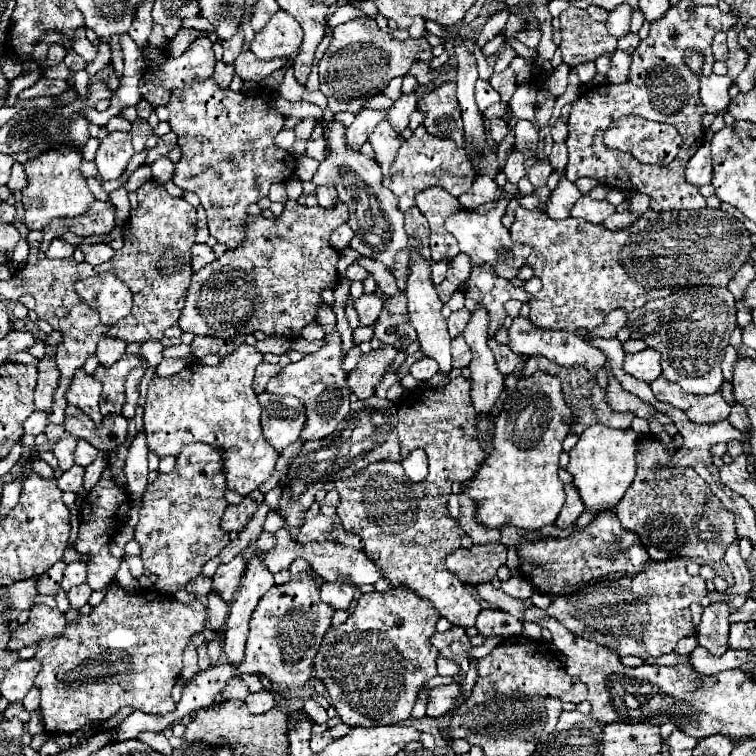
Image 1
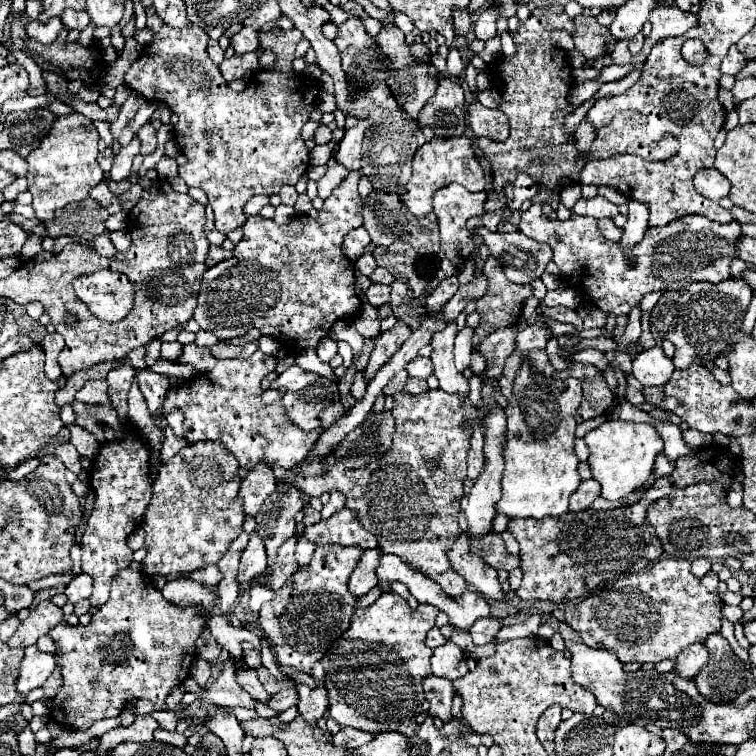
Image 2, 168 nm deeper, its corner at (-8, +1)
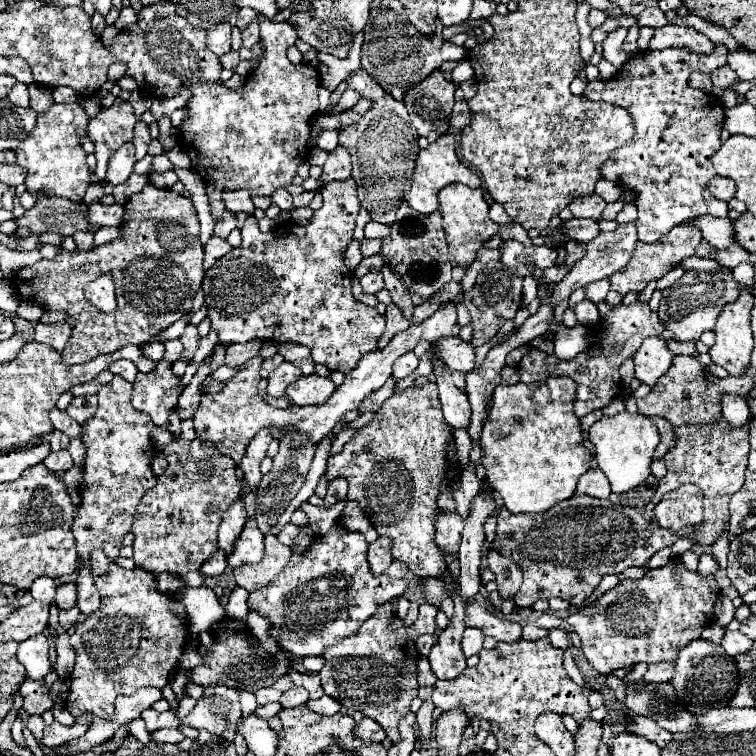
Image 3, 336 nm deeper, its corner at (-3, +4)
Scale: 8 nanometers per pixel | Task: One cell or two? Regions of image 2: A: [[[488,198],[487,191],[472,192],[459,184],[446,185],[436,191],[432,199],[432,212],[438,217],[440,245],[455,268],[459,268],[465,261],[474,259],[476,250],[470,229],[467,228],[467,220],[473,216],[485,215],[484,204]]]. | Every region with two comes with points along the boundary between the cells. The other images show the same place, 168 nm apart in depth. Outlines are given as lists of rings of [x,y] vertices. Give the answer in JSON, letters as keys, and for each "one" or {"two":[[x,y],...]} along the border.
{"A":"one"}

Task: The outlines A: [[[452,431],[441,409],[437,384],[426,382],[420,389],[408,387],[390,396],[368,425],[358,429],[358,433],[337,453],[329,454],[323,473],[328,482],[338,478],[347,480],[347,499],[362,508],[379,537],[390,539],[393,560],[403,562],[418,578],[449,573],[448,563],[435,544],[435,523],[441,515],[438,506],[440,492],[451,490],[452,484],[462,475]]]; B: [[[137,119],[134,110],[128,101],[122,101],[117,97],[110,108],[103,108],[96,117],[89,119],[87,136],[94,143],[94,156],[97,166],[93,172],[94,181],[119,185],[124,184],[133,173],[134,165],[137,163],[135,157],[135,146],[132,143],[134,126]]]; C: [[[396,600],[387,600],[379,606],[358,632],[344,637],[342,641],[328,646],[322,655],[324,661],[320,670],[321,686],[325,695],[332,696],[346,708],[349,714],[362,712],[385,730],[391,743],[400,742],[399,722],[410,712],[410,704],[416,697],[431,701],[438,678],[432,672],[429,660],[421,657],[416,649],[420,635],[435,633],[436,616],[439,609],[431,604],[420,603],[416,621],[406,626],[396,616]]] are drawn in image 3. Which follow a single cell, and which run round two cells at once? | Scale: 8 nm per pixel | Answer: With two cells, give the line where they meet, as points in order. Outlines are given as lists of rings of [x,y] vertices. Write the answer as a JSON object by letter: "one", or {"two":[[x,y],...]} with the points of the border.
{"A":"one","B":{"two":[[131,141],[127,141],[111,154],[107,160],[104,181]]},"C":{"two":[[421,657],[417,664],[418,696]]}}

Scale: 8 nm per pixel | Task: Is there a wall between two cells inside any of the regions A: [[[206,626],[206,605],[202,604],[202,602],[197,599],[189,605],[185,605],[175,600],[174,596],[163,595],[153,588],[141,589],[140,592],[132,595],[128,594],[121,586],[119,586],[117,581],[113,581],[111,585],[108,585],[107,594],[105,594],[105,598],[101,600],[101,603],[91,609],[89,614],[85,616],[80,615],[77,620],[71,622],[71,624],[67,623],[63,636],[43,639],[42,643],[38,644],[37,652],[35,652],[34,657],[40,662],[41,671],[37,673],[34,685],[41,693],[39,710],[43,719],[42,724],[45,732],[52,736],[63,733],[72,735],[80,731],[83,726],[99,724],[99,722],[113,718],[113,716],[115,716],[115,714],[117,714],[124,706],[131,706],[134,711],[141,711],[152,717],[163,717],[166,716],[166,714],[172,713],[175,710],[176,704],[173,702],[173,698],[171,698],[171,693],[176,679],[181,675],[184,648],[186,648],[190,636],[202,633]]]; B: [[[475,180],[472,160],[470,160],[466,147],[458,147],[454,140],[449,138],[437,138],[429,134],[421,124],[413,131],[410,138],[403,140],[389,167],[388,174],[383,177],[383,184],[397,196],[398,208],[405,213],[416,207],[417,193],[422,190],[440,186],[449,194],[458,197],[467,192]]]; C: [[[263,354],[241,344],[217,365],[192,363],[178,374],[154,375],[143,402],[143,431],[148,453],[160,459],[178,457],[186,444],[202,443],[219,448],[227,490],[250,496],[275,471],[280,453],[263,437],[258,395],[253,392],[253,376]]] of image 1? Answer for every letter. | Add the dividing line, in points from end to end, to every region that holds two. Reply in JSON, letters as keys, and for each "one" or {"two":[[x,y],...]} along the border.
{"A":"one","B":"one","C":"one"}

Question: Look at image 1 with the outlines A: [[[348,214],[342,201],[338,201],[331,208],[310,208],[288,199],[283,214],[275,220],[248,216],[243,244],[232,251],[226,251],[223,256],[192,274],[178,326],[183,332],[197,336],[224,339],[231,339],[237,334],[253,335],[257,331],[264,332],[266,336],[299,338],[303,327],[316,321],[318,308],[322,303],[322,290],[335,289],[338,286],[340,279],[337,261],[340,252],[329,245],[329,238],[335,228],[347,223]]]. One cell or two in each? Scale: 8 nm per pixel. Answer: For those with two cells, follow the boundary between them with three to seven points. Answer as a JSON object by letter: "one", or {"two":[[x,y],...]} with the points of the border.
{"A":"one"}

